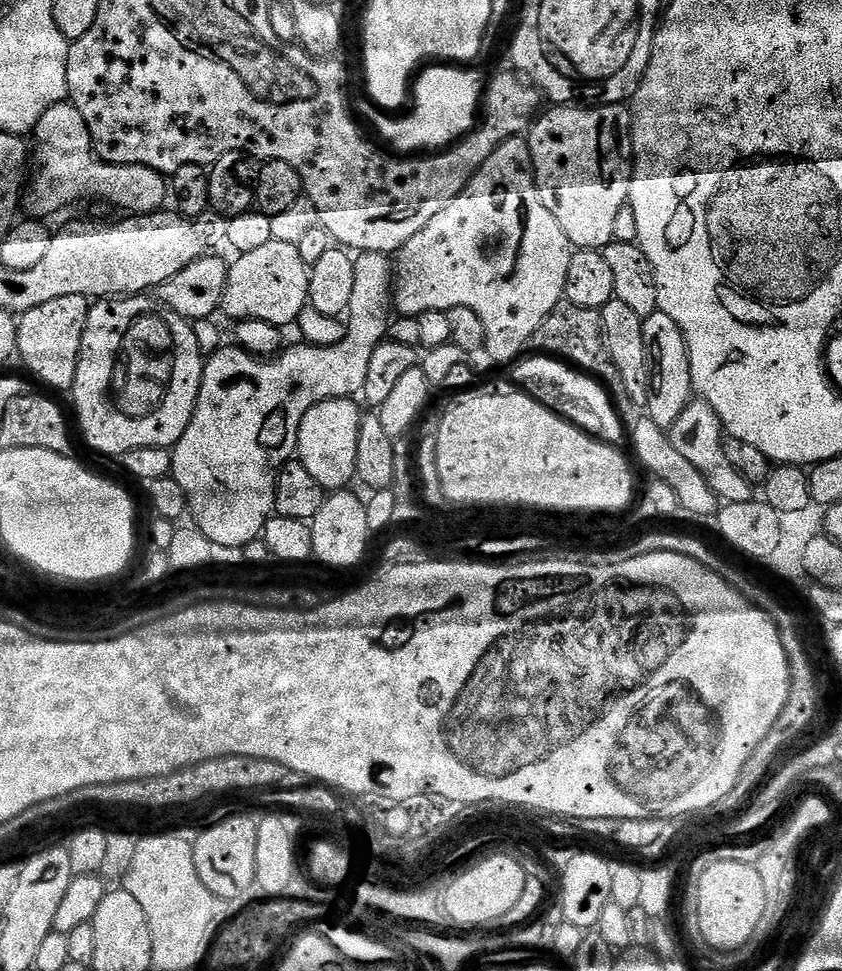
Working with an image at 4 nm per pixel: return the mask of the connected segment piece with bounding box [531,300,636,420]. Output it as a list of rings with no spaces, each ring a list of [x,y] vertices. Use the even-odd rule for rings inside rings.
[[[561,301],[532,336],[531,345],[537,351],[566,359],[575,367],[595,377],[606,374],[608,380],[612,380],[613,388],[616,388],[614,391],[615,401],[621,417],[626,420],[635,417],[636,406],[632,401],[629,401],[629,394],[626,391],[626,386],[623,385],[622,374],[619,373],[617,366],[610,358],[609,348],[605,344],[601,316],[597,309],[580,308],[568,301]]]

